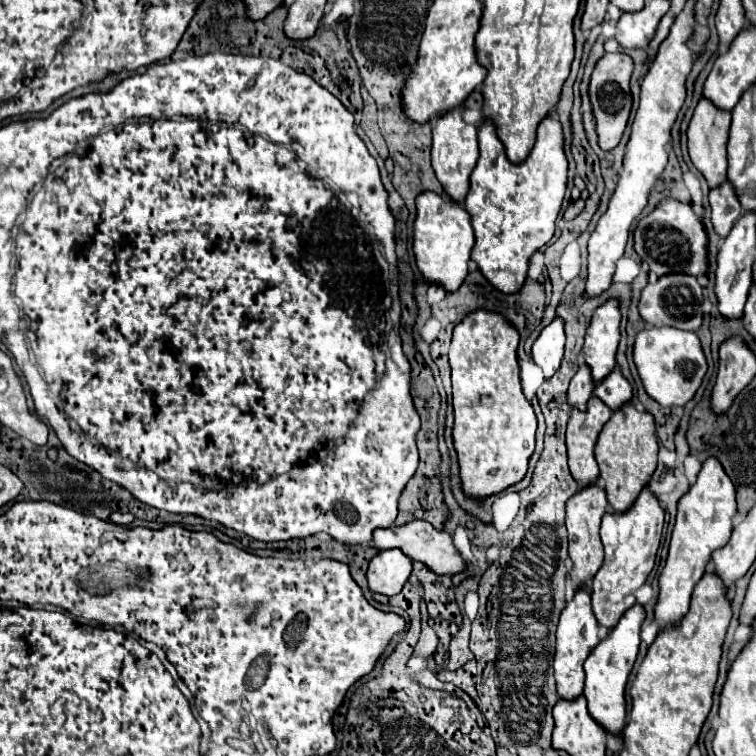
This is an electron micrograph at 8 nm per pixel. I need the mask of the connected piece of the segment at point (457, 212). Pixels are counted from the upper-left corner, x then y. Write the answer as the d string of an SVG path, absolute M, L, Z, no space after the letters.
M419 193L417 197L417 219L413 229L413 251L417 255L417 267L423 277L431 283L443 285L447 291L455 291L465 275L471 249L475 243L473 227L465 207L439 193Z

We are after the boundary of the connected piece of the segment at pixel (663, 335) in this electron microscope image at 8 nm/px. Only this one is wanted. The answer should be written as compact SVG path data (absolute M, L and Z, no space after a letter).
M647 327L635 339L633 359L645 391L663 407L683 407L693 399L707 373L707 361L701 349L701 341L691 331L675 327Z

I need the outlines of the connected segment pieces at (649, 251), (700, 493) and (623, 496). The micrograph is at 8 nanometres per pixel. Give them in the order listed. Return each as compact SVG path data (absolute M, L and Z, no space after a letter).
M675 199L661 201L651 215L639 219L635 229L635 251L659 277L667 273L699 277L707 271L707 233L703 223L697 219L691 205Z
M707 457L695 483L677 503L677 521L671 533L667 563L659 577L661 589L659 589L659 601L655 605L655 619L659 623L659 629L673 625L675 621L679 621L679 617L687 613L691 593L699 583L701 575L705 573L711 553L723 547L731 537L735 511L737 511L737 501L735 501L733 481L727 477L723 465L719 465L715 457Z
M629 401L627 405L613 411L607 425L603 425L595 445L595 457L601 471L599 477L613 511L625 511L627 505L637 499L643 485L649 483L657 465L657 449L655 419L649 411L637 411L635 401Z

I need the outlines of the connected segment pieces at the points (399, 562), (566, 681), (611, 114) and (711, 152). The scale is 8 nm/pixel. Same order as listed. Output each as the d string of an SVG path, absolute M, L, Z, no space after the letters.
M401 549L379 551L367 569L367 581L371 591L383 595L397 595L409 581L413 561Z
M579 587L571 601L565 601L565 607L559 617L557 625L557 645L555 645L555 679L557 679L557 693L563 699L575 699L583 693L585 683L585 671L583 663L589 655L589 651L601 641L601 625L595 621L595 613L591 609L591 591L589 587Z
M605 53L591 75L589 83L589 97L593 105L593 113L597 119L597 135L599 135L599 147L609 151L617 147L617 143L623 137L629 113L631 113L631 91L629 91L629 79L633 73L633 59L625 53Z
M701 97L701 101L695 107L693 119L687 129L689 137L689 157L693 165L701 171L701 175L707 179L709 187L717 187L725 181L727 177L727 137L729 137L729 127L731 127L731 111L725 109L715 109L707 97Z

